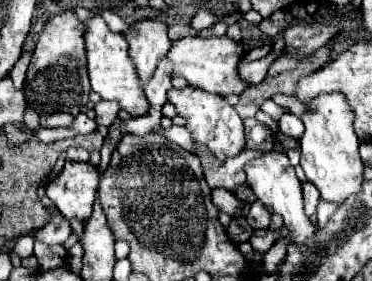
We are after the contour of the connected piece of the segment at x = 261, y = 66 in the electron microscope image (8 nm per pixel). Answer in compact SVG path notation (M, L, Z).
M287 48L269 52L265 58L255 60L255 62L243 62L243 64L239 66L239 74L241 74L241 78L247 80L249 84L259 84L259 82L265 78L265 74L267 74L271 62L273 62L275 58L279 58L279 56L283 56L285 52L287 52Z

